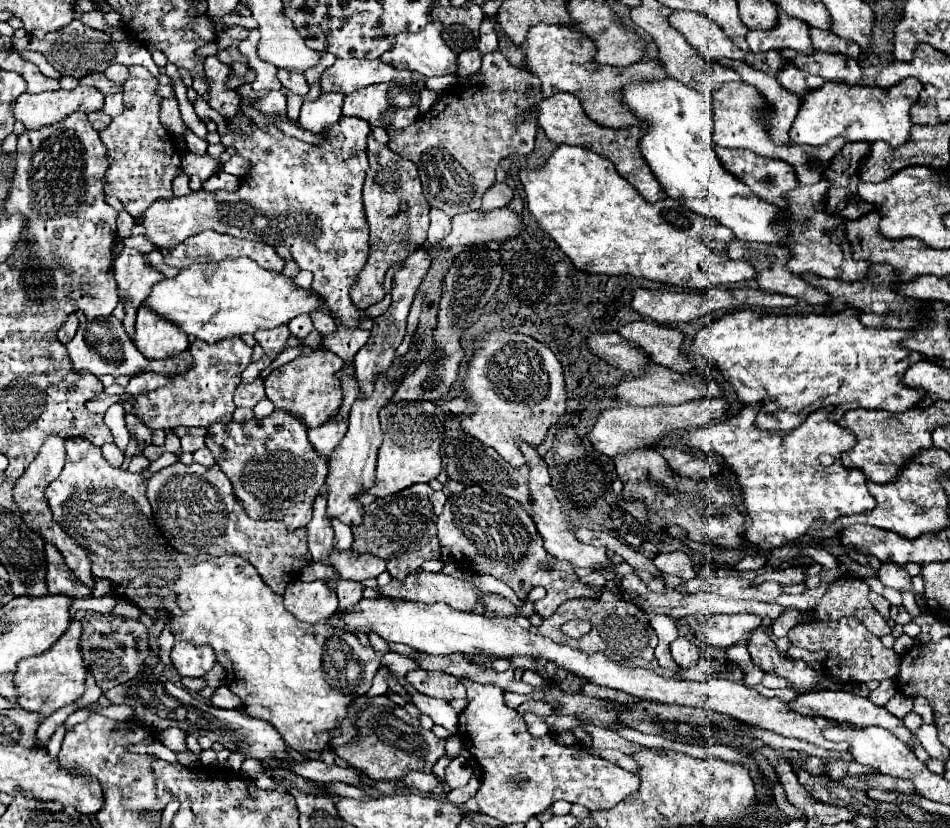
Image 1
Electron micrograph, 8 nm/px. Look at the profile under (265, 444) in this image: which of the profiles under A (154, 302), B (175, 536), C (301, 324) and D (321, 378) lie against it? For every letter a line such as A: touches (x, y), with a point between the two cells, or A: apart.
A: apart
B: touches (245, 510)
C: apart
D: touches (294, 412)

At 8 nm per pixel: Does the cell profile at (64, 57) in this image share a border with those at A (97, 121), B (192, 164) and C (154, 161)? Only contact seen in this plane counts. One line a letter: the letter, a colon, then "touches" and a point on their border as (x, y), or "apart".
A: apart
B: apart
C: touches (144, 67)

